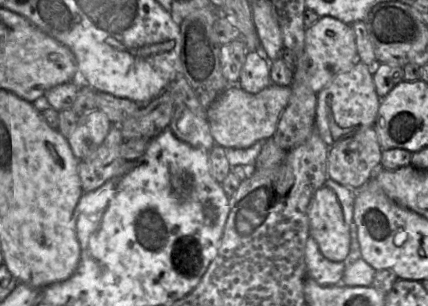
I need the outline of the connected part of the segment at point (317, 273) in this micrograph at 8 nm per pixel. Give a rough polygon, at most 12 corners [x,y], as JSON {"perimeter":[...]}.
{"perimeter":[[312,236],[307,276],[321,286],[342,284],[344,261],[325,258]]}

